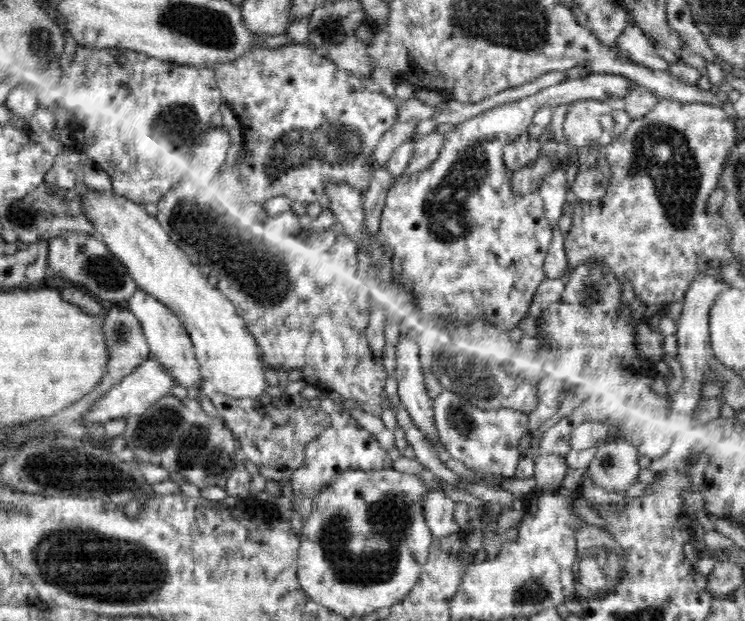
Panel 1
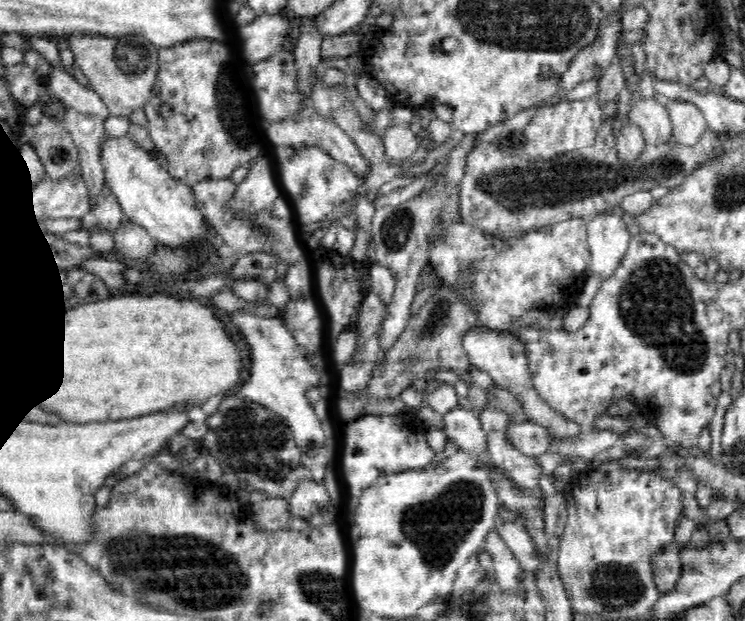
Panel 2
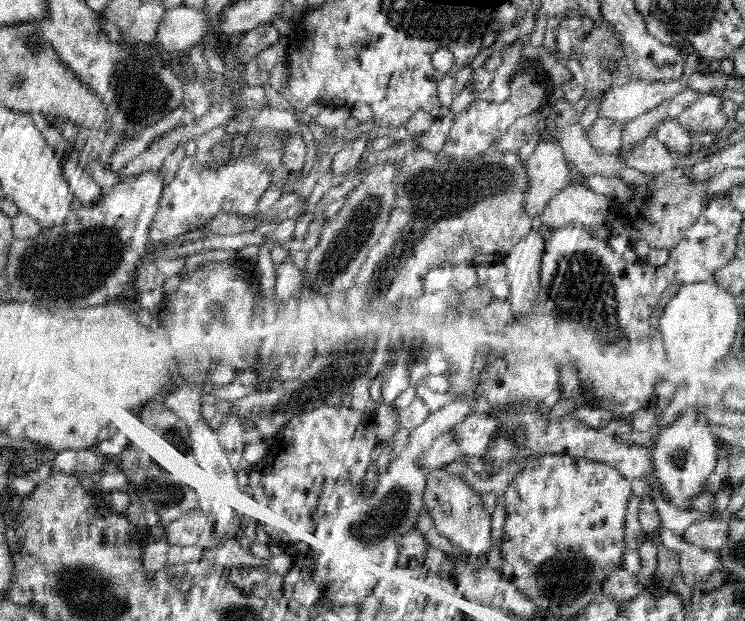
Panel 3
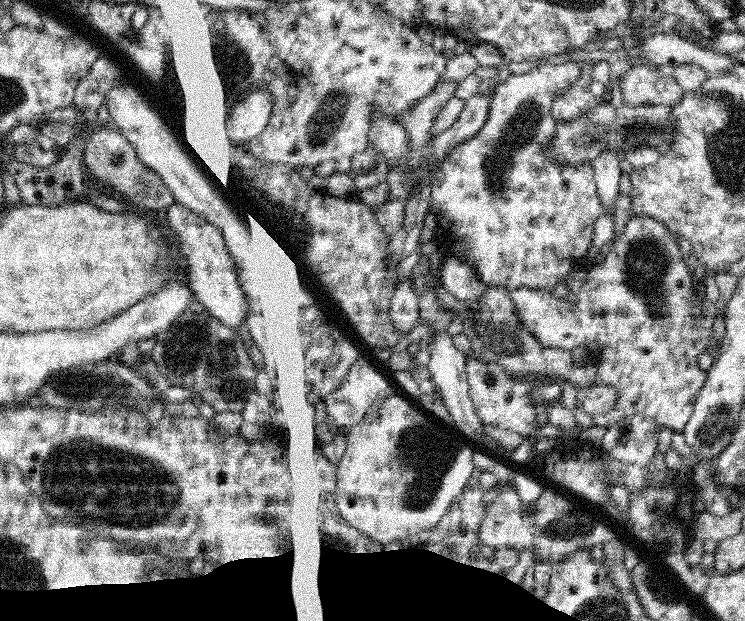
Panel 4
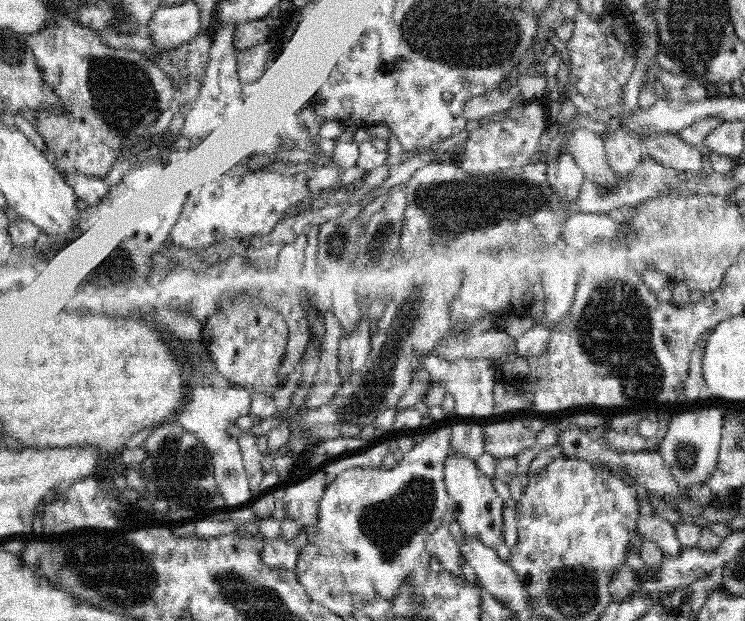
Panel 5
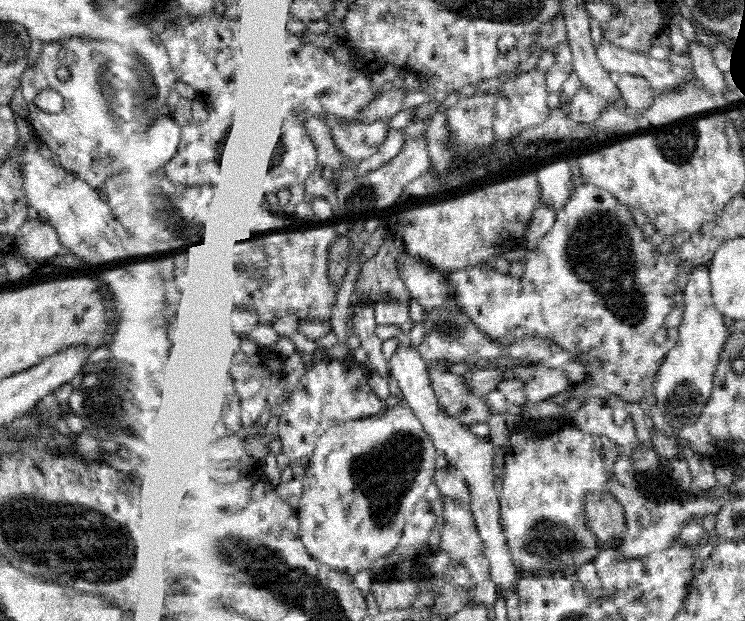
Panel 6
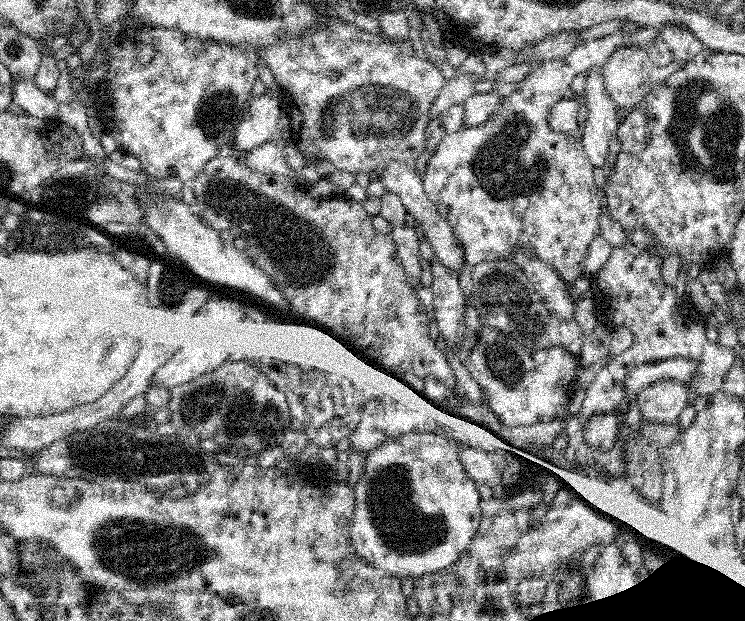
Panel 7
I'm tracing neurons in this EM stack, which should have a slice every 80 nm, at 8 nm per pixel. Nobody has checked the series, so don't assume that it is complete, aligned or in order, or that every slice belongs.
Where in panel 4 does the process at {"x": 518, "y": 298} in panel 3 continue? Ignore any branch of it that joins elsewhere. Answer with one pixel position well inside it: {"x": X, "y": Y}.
{"x": 607, "y": 169}

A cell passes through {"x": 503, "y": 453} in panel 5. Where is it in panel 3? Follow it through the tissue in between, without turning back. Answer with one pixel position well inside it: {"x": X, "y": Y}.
{"x": 475, "y": 433}

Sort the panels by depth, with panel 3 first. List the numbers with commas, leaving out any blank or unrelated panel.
3, 5, 2, 6, 4, 1, 7

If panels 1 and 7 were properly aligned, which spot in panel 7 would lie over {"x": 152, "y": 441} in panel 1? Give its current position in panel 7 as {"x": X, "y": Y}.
{"x": 201, "y": 411}

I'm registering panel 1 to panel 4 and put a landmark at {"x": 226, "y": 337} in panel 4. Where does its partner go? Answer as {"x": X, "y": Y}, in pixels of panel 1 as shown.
{"x": 200, "y": 416}

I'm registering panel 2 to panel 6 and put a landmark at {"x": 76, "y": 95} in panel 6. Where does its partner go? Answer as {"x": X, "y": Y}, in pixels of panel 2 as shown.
{"x": 195, "y": 107}

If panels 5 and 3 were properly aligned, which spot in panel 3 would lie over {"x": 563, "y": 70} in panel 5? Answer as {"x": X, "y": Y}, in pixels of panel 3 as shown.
{"x": 549, "y": 51}

